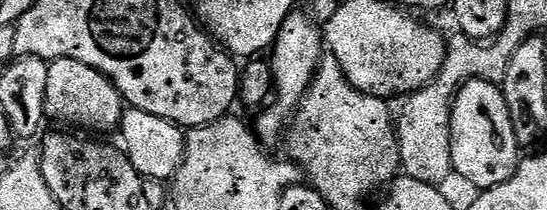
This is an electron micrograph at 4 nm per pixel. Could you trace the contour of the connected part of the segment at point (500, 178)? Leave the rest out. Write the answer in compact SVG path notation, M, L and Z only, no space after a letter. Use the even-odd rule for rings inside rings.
M470 79L463 83L458 95L454 98L454 108L452 109L452 117L450 118L450 132L452 133L452 165L454 166L453 174L459 175L466 183L471 183L477 189L485 189L488 187L495 187L504 181L508 181L516 173L520 162L520 146L517 141L516 129L513 128L512 115L509 112L508 101L505 100L505 93L501 86L497 83L490 83L487 79Z

